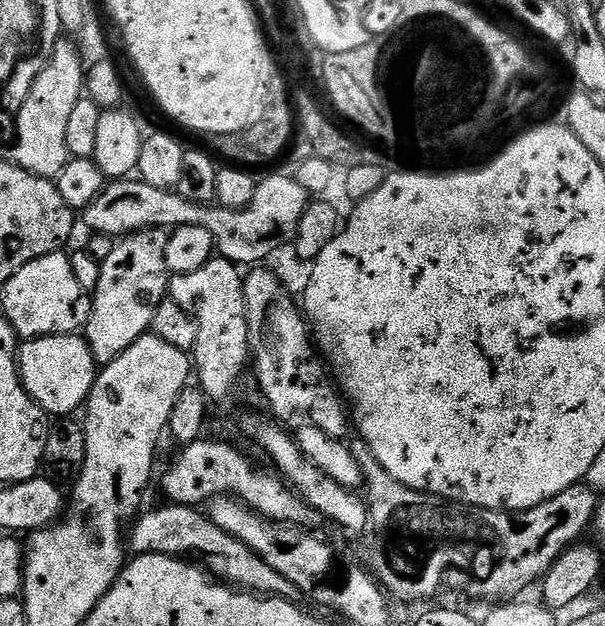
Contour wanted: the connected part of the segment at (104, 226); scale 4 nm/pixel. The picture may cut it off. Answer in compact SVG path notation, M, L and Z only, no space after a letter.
M271 173L268 177L259 177L255 182L251 202L244 209L227 209L218 203L193 203L185 199L181 194L170 189L158 189L149 187L149 183L138 179L119 179L108 184L103 192L97 195L97 199L92 205L88 205L85 210L87 225L95 235L102 235L112 239L127 236L128 233L140 233L142 229L157 229L160 231L170 231L181 227L205 227L215 244L215 253L224 261L232 261L236 267L255 267L263 261L283 240L290 238L294 234L297 223L301 215L311 202L311 195L305 191L294 176L283 173Z

